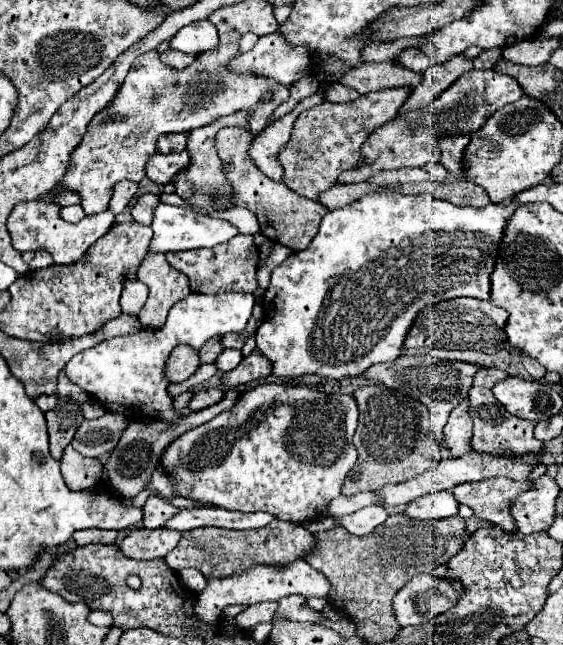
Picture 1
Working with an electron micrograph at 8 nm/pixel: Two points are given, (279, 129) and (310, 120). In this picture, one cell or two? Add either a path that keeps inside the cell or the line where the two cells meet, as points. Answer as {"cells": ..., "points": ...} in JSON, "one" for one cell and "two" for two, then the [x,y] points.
{"cells":"two","points":[[284,169],[278,160],[278,154],[286,146],[288,140],[290,140],[292,128],[298,116],[301,116],[302,112],[318,107],[326,101]]}

